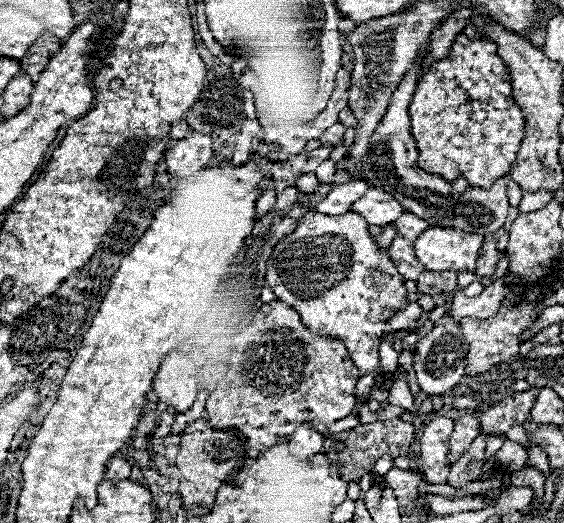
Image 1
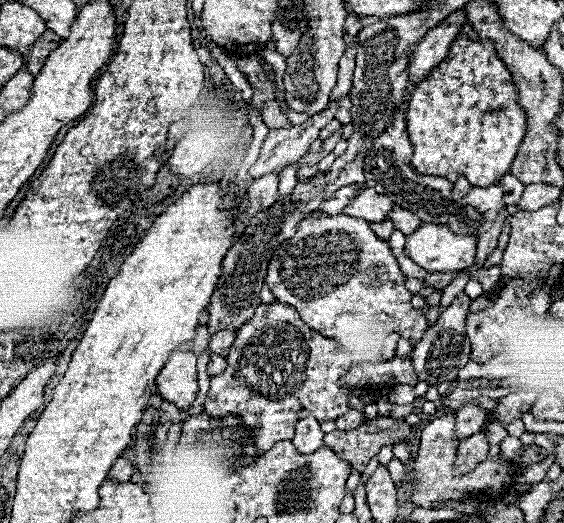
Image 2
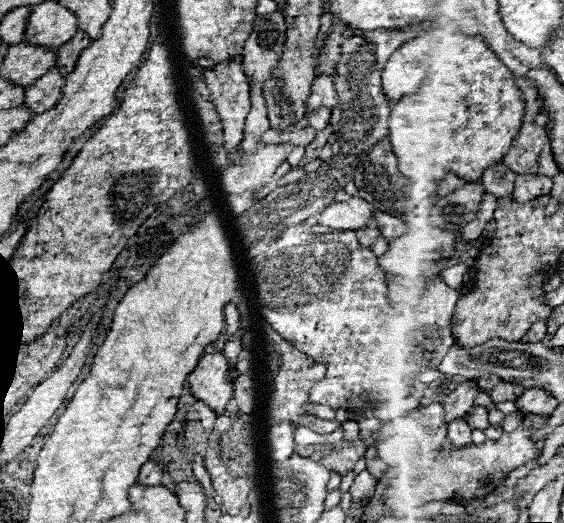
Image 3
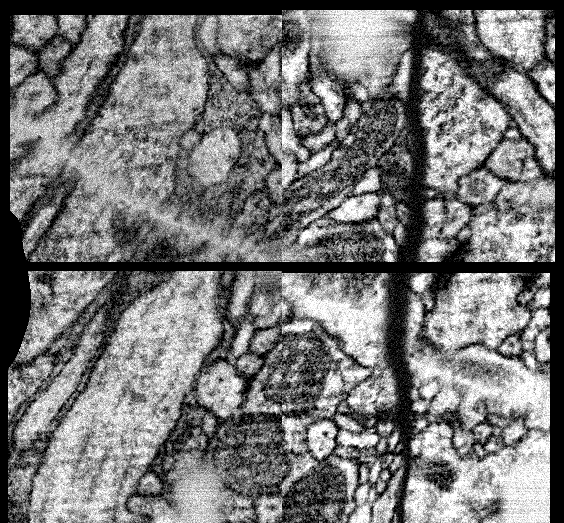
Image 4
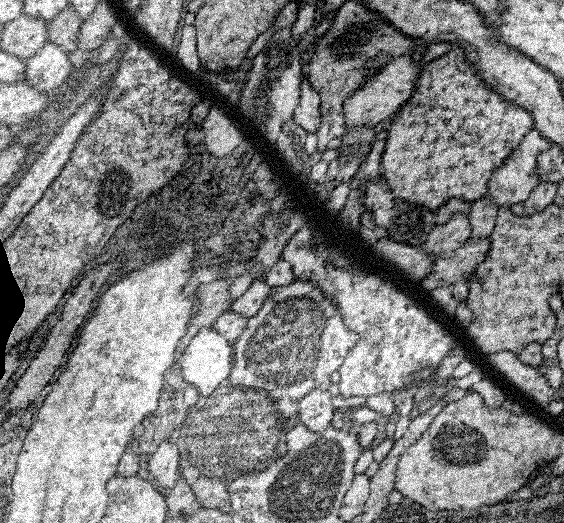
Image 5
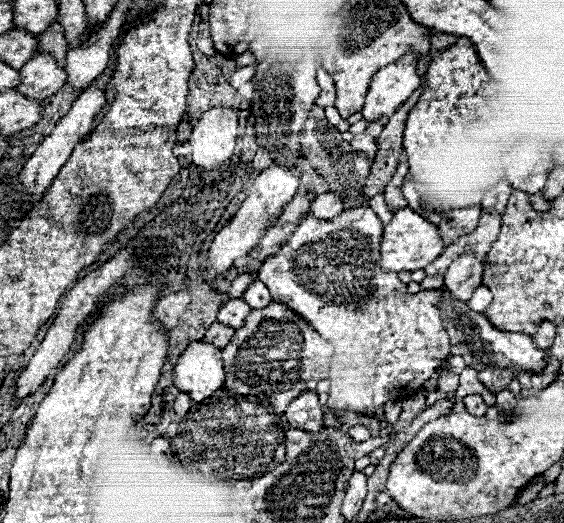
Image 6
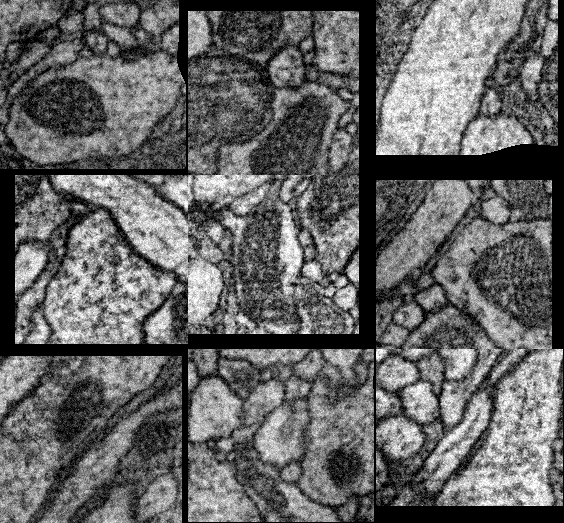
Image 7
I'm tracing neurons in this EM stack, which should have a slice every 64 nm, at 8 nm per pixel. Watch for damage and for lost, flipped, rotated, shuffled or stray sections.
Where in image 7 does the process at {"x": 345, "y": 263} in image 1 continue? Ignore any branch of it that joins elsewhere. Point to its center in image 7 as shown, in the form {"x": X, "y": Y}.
{"x": 194, "y": 516}

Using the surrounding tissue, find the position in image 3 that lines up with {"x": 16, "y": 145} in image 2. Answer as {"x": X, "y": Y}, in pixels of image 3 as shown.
{"x": 33, "y": 150}

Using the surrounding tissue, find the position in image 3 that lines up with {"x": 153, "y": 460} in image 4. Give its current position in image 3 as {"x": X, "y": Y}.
{"x": 154, "y": 449}

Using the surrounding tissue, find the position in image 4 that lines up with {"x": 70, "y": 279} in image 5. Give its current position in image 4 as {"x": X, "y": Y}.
{"x": 88, "y": 300}

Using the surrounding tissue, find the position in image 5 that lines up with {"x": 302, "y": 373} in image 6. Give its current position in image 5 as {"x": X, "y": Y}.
{"x": 315, "y": 359}

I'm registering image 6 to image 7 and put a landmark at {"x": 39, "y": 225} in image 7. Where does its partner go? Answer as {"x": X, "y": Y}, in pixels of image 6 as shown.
{"x": 400, "y": 56}

